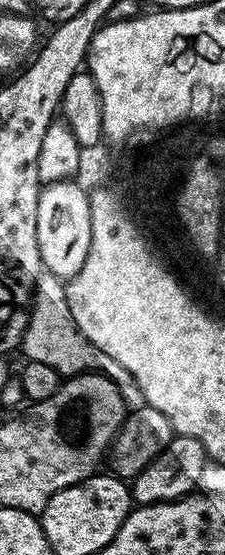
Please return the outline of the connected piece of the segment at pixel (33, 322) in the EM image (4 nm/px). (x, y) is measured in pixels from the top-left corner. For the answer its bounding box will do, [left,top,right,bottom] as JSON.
[23,274,146,411]

